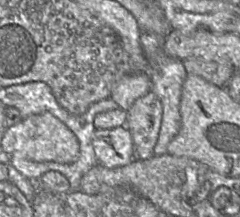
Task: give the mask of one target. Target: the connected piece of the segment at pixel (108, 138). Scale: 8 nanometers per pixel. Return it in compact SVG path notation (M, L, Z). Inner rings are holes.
M125 126L96 129L92 145L98 164L106 168L125 166L134 160L132 135Z

